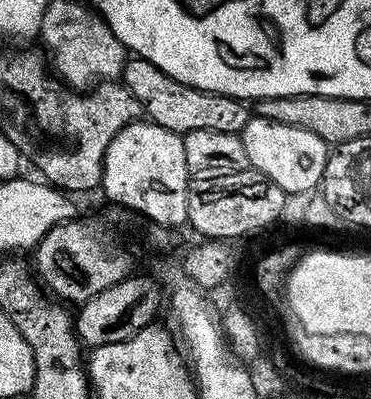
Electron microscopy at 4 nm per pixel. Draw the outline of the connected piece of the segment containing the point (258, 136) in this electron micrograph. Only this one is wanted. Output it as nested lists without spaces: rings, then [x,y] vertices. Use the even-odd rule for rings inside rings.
[[[252,117],[242,138],[249,168],[263,173],[289,196],[300,195],[303,191],[315,192],[323,184],[330,147],[322,141],[322,137],[314,137],[314,133],[306,129],[294,129],[294,125],[278,125],[269,119]]]

